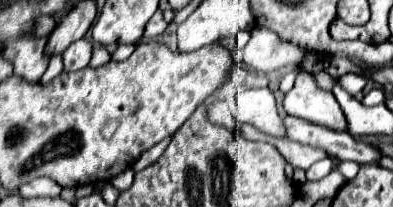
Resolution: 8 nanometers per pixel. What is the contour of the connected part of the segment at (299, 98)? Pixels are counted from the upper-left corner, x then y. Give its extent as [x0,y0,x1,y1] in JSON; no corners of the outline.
[284,72,346,132]

